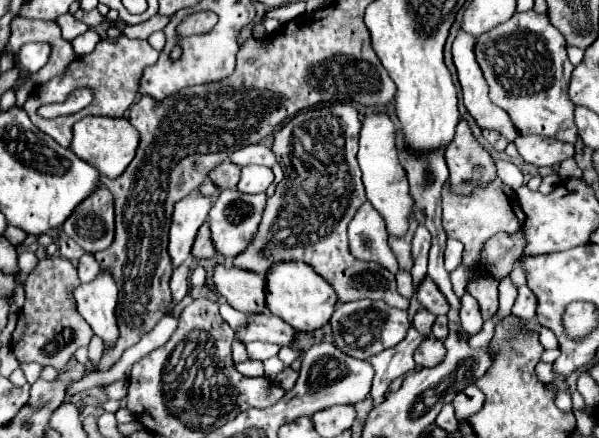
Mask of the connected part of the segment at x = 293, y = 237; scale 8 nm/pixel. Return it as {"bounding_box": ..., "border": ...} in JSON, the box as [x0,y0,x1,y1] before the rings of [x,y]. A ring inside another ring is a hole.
{"bounding_box":[234,104,410,310],"border":[[[318,104],[310,110],[298,112],[288,124],[284,124],[274,134],[272,152],[276,154],[278,164],[284,170],[284,180],[276,186],[276,192],[272,198],[268,198],[266,210],[262,214],[262,222],[258,228],[258,234],[254,242],[234,258],[234,266],[252,270],[256,274],[264,274],[272,262],[280,260],[304,260],[308,262],[330,286],[334,286],[334,292],[338,294],[338,302],[352,302],[352,300],[384,300],[386,304],[408,310],[410,300],[398,294],[394,274],[388,272],[384,266],[378,266],[374,262],[364,262],[352,256],[348,248],[348,234],[346,228],[350,220],[354,218],[360,204],[366,202],[364,186],[360,180],[360,168],[356,162],[358,152],[358,134],[360,134],[360,120],[354,104]]]}

